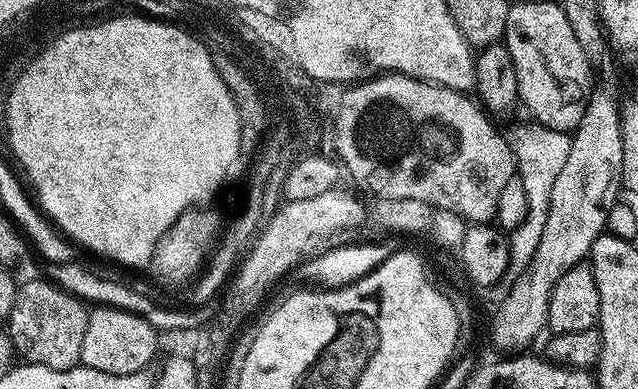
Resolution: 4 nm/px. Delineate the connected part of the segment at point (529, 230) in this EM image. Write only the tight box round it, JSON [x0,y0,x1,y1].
[509,123,570,275]

